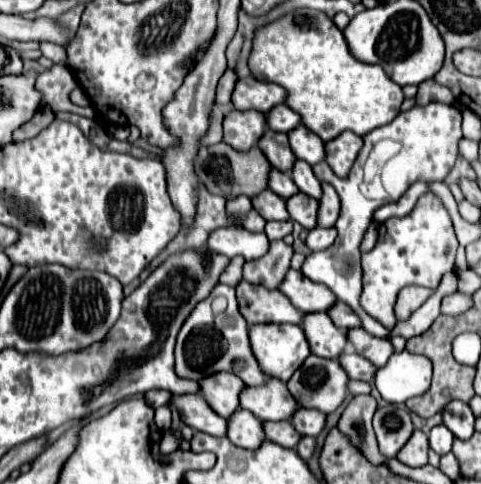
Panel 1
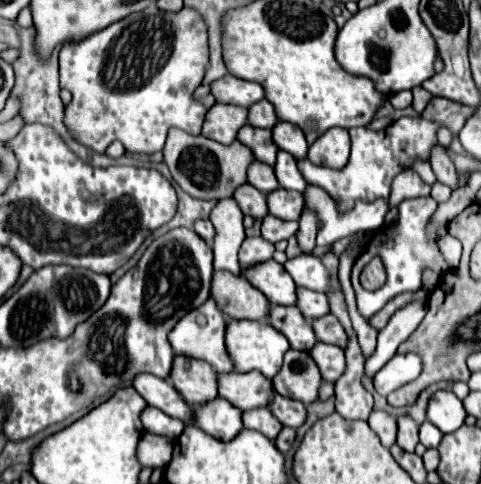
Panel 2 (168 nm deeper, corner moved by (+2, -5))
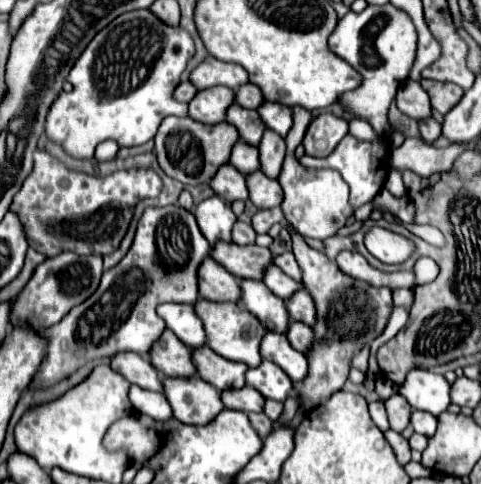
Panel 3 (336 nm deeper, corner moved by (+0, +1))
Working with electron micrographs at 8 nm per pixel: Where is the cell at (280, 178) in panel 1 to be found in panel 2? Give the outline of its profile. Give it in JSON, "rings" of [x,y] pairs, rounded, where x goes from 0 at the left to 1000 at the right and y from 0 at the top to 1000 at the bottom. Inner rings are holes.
{"rings":[[[534,331],[518,343],[514,368],[518,368],[518,380],[526,380],[526,384],[530,384],[534,393],[543,393],[547,401],[559,401],[559,397],[568,397],[568,393],[580,388],[580,376],[572,372],[568,347],[559,347],[555,339],[534,335]]]}

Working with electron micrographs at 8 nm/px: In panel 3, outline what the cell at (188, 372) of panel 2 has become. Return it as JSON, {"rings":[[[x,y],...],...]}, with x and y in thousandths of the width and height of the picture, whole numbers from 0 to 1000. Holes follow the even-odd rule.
{"rings":[[[343,682],[335,698],[310,723],[310,744],[326,769],[351,781],[393,781],[405,777],[397,748],[397,719],[385,715],[356,682]]]}

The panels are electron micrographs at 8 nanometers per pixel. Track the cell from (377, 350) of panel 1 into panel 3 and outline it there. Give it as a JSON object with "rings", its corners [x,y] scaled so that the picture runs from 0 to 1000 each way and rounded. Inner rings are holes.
{"rings":[[[617,599],[609,616],[597,620],[597,640],[609,661],[622,661],[638,674],[651,674],[655,665],[655,628],[651,616],[634,599]]]}

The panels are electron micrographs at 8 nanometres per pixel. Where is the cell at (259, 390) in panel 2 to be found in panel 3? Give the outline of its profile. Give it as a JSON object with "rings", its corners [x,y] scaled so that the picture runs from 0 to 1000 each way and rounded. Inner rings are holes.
{"rings":[[[418,715],[418,723],[401,723],[401,752],[410,756],[410,777],[418,777],[451,806],[509,798],[509,764],[518,756],[468,744],[451,736],[435,715]]]}

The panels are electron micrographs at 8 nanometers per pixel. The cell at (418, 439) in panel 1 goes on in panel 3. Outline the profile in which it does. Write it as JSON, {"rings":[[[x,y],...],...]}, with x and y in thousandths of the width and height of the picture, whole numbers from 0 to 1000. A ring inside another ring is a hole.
{"rings":[[[821,810],[813,822],[805,822],[800,831],[800,847],[805,847],[805,860],[809,860],[809,880],[813,888],[821,893],[834,893],[838,884],[850,880],[850,860],[854,860],[854,839],[850,831],[830,814]]]}

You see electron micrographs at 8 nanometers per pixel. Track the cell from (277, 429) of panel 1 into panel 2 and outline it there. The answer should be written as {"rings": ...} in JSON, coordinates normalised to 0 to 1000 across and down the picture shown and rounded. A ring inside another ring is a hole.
{"rings":[[[530,843],[530,847],[505,851],[505,880],[551,897],[559,909],[572,909],[588,884],[588,876],[580,876],[580,868],[572,868],[572,860],[563,855],[559,843]]]}

